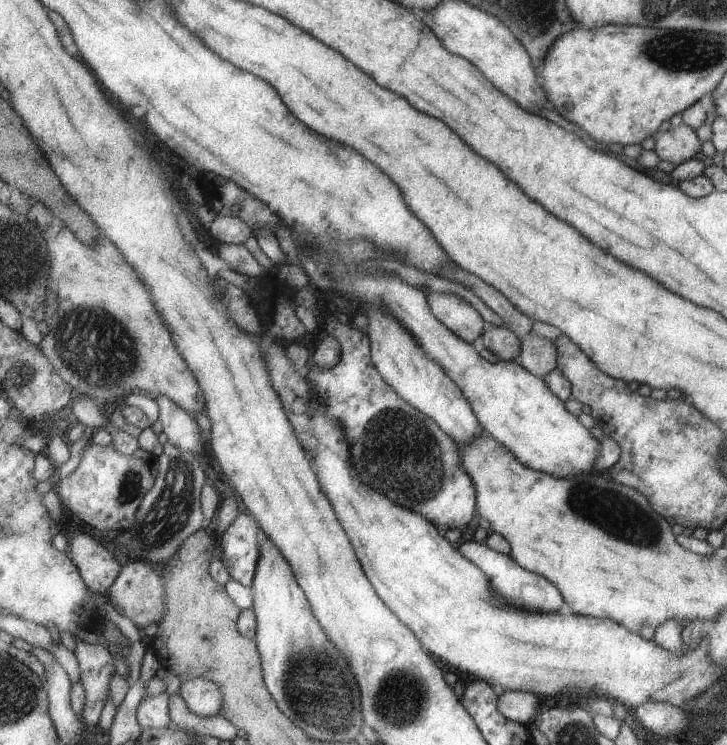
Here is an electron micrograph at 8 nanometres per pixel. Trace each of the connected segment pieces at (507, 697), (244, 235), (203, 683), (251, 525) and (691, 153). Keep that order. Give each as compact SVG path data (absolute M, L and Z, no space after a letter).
M499 691L498 710L508 719L529 726L543 709L537 694L528 691Z
M219 215L210 228L211 234L221 243L244 245L252 236L254 229L242 217L234 215Z
M202 677L190 679L182 684L180 693L194 713L205 717L222 713L224 695L214 681Z
M244 511L223 535L223 561L231 575L245 585L253 586L262 556L263 528L257 518Z
M681 123L667 132L658 134L655 151L661 160L668 160L679 165L690 159L702 157L702 142L690 126Z

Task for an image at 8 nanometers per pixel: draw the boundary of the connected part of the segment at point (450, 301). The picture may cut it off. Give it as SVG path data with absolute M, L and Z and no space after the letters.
M433 291L427 301L434 316L468 344L474 344L483 335L486 322L466 300L451 293Z

